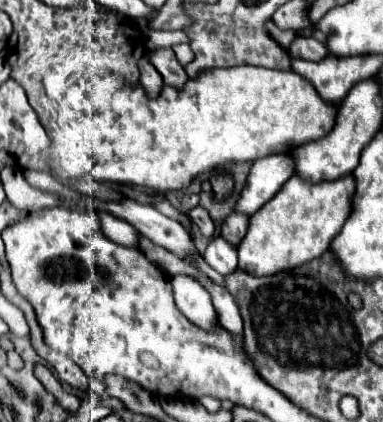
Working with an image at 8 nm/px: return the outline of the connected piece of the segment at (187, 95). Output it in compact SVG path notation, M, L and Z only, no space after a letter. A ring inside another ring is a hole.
M214 68L202 72L196 80L188 80L182 92L174 88L162 90L158 100L146 100L142 88L122 84L108 70L82 76L66 94L56 100L52 116L52 144L50 156L58 158L56 176L90 176L114 184L140 184L156 188L158 192L182 190L198 174L222 168L228 162L252 162L256 158L278 154L308 140L326 136L338 116L338 106L324 102L312 82L292 70L266 70L266 68Z

